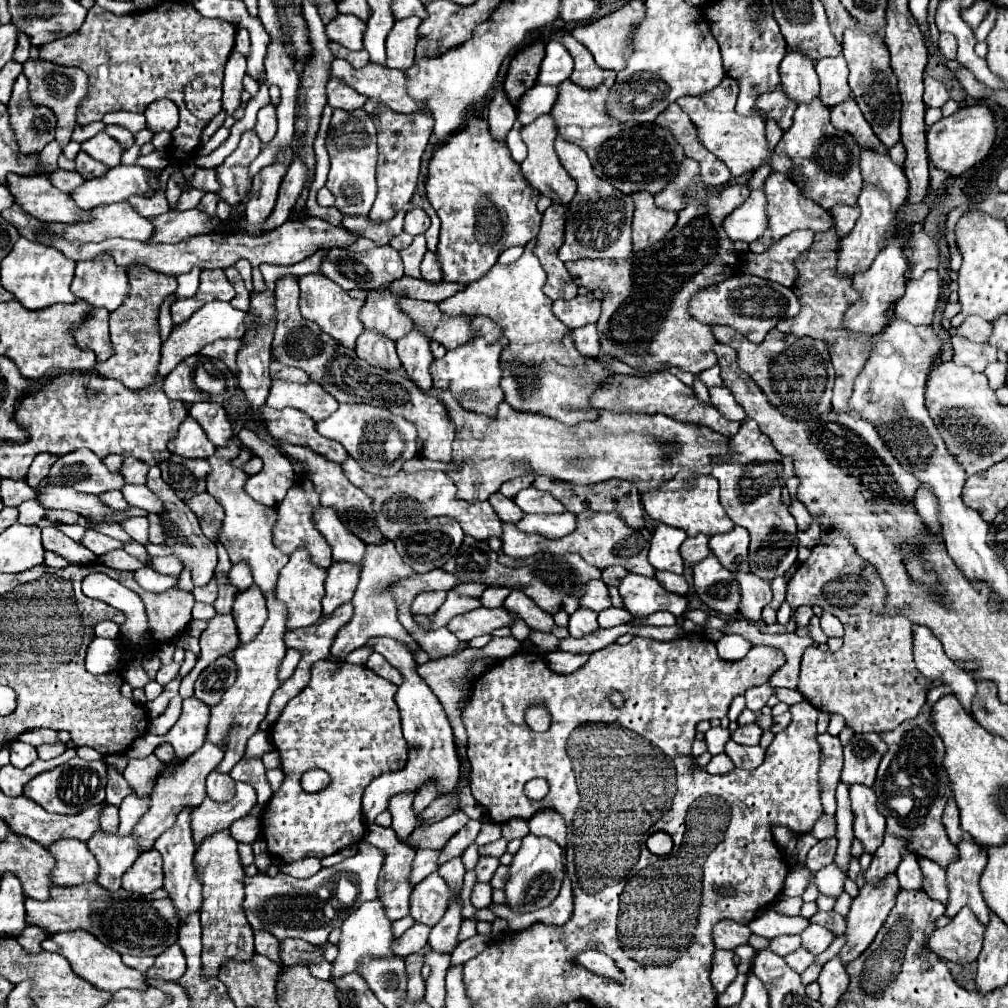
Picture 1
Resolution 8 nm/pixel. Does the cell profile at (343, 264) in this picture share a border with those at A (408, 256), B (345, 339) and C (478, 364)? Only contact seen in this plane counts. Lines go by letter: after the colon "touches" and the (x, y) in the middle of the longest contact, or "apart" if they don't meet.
A: touches (401, 262)
B: touches (334, 281)
C: apart

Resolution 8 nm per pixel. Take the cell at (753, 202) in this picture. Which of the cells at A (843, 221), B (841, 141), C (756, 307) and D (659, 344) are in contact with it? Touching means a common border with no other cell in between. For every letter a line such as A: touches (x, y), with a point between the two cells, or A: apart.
A: apart
B: apart
C: apart
D: touches (728, 215)

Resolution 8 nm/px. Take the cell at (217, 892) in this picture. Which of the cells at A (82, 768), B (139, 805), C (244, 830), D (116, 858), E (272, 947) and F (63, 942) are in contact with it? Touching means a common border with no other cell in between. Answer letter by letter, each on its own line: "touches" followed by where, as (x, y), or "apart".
A: apart
B: apart
C: touches (232, 835)
D: apart
E: touches (253, 940)
F: apart

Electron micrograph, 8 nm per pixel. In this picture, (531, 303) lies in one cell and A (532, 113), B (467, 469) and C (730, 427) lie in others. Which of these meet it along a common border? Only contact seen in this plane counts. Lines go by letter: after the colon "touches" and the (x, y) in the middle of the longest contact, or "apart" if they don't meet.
A: apart
B: touches (551, 416)
C: touches (597, 390)

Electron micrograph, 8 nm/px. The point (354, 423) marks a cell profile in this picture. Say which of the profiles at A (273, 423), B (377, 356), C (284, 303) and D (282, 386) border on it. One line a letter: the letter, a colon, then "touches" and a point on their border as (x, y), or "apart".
A: touches (331, 439)
B: apart
C: touches (381, 407)
D: touches (328, 415)

